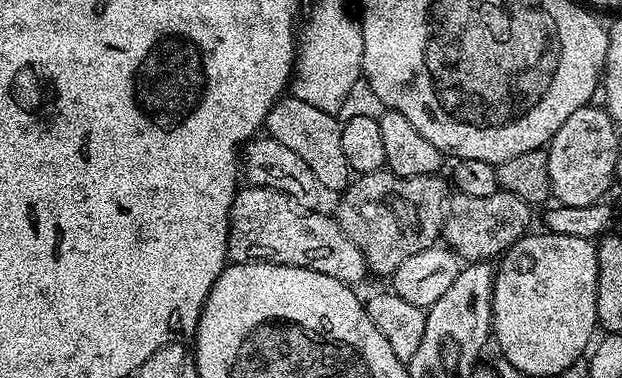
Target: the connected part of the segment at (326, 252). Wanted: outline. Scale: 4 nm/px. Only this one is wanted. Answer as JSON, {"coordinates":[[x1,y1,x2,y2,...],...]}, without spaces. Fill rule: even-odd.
{"coordinates":[[244,185,237,190,234,201,230,205,230,221,228,222,228,257,234,263,281,263,291,267,314,269,318,273,326,273,326,277,334,277,349,285,357,285,366,276,364,258,339,227,331,214,315,215,312,209,297,209,292,200,286,198,281,191,269,187,253,187]]}

